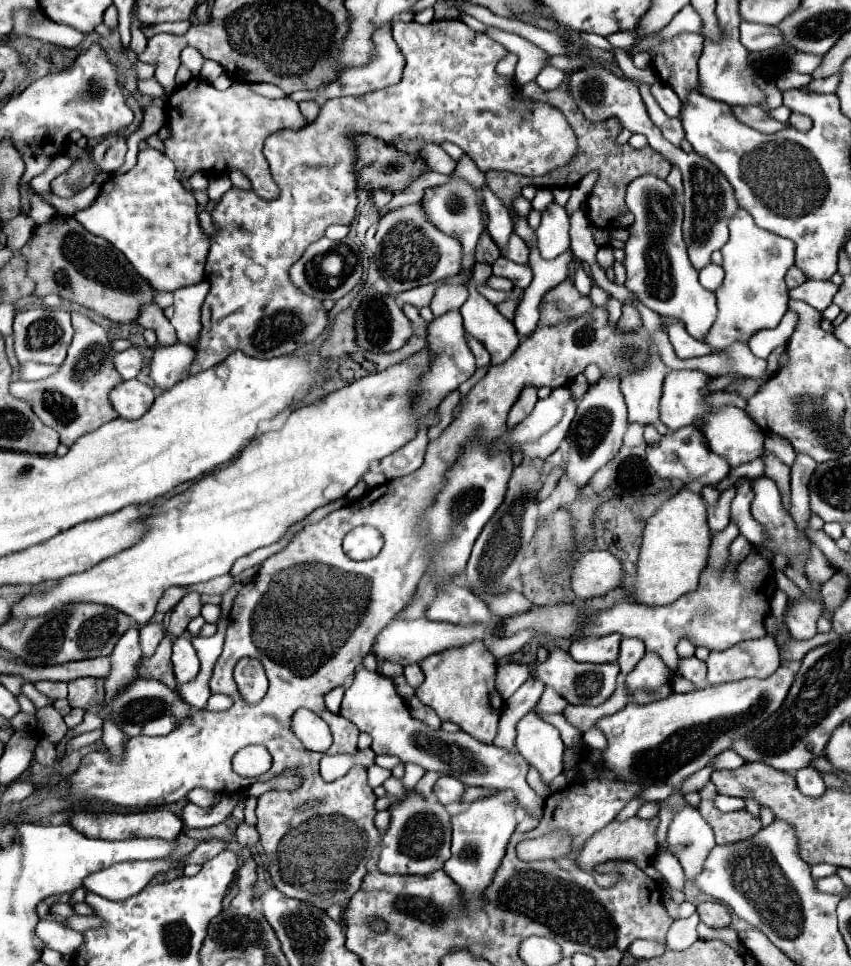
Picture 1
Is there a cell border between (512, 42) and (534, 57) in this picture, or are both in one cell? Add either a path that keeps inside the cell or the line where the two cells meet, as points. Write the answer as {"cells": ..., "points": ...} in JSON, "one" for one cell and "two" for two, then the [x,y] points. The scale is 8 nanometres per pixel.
{"cells":"one","points":[[523,48]]}

